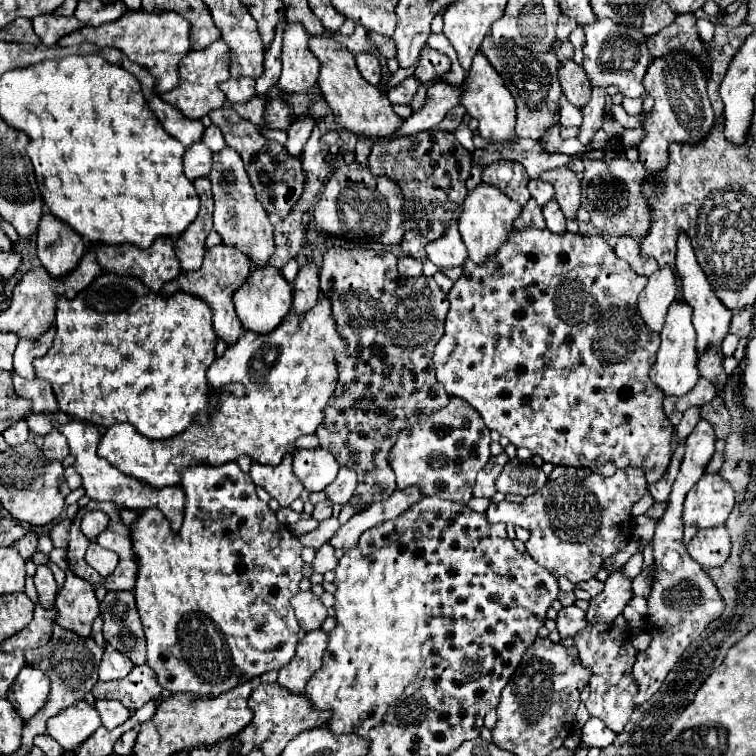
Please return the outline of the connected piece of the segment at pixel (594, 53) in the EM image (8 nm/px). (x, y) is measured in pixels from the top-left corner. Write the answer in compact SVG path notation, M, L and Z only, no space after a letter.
M595 18L595 22L585 24L585 46L583 46L583 68L591 86L607 88L615 86L623 96L637 98L643 96L643 76L651 62L647 50L647 38L641 30L629 26L617 26L609 18Z

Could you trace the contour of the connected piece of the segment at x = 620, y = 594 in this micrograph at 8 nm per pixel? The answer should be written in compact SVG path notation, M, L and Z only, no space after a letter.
M613 572L605 580L605 590L589 600L587 624L595 626L601 622L613 622L617 614L623 612L625 604L633 598L631 580L623 576L623 572Z

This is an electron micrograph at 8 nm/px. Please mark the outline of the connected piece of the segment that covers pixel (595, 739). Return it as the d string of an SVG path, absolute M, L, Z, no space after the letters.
M589 718L587 724L583 726L583 736L581 740L587 746L597 746L597 748L607 748L613 744L613 740L617 738L617 734L613 730L609 730L605 726L605 722L601 722L599 718Z

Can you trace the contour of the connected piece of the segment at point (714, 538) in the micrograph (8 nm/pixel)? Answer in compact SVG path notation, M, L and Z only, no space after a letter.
M717 526L713 530L697 530L687 550L695 562L709 570L713 566L721 566L729 558L731 540L723 526Z

